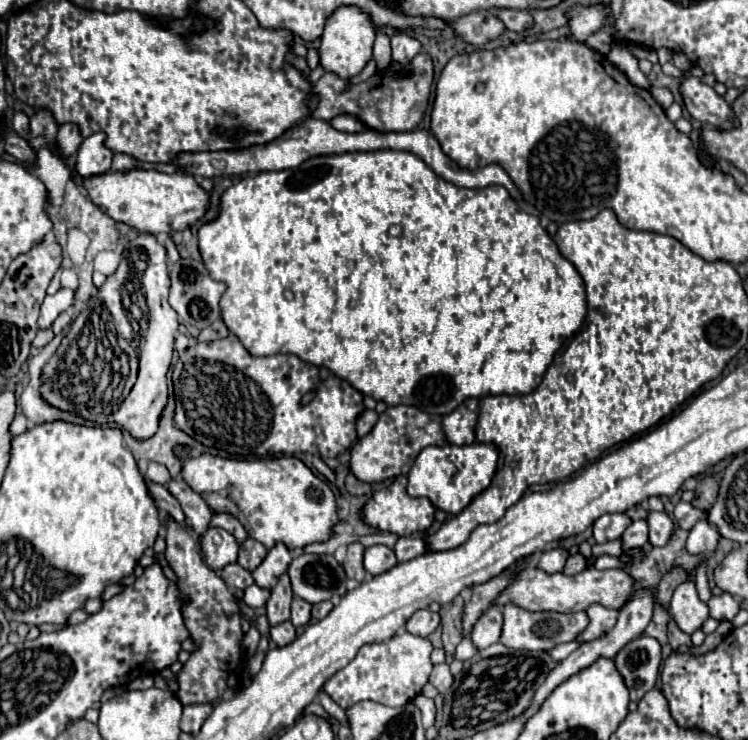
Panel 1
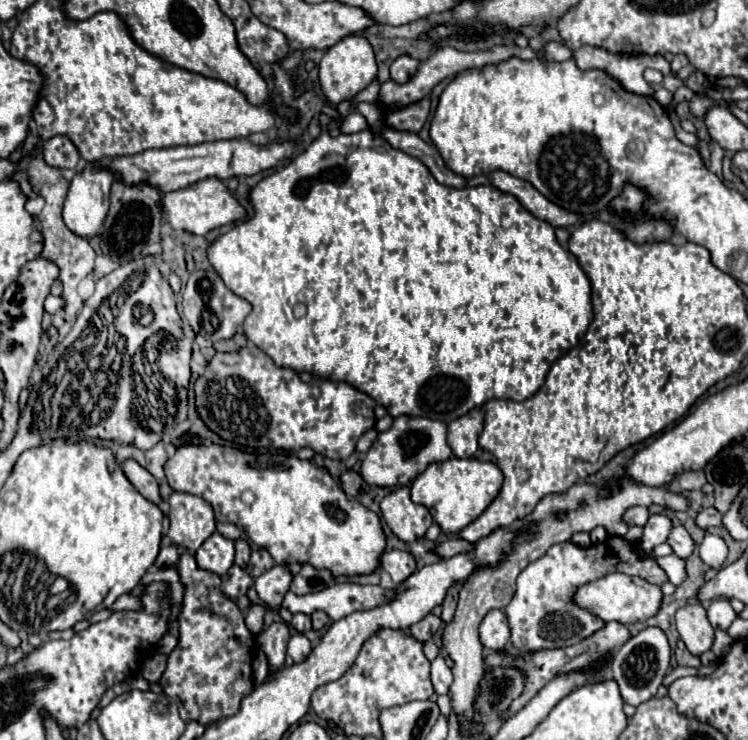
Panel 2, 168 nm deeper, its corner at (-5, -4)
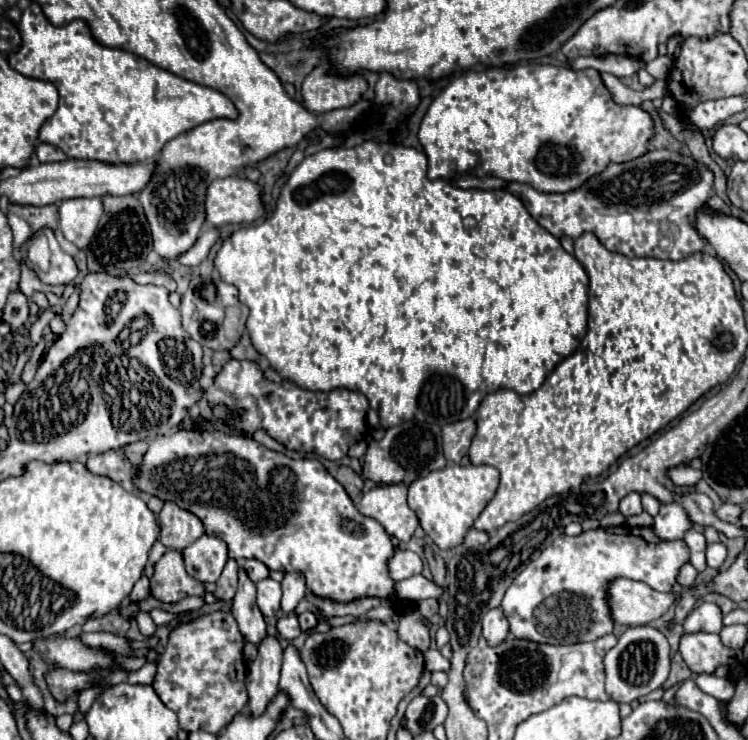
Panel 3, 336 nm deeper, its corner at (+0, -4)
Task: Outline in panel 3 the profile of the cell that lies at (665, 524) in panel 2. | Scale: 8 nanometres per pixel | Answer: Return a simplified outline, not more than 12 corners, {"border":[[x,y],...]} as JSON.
{"border":[[680,502],[660,504],[654,530],[664,540],[682,538],[692,520]]}

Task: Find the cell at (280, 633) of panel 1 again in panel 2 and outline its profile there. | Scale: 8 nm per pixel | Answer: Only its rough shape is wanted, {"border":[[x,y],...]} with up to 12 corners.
{"border":[[293,634],[287,644],[285,664],[301,662],[311,652],[303,634]]}

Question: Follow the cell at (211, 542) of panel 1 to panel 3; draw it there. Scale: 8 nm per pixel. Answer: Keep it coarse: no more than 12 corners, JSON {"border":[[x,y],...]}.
{"border":[[204,534],[184,550],[186,572],[216,582],[226,544]]}

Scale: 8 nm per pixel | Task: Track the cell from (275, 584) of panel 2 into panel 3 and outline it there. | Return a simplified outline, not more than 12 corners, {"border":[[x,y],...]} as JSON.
{"border":[[272,578],[256,584],[264,616],[280,610],[280,584]]}

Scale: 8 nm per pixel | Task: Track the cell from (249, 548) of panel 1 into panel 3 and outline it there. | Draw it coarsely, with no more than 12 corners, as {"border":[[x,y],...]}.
{"border":[[244,560],[242,568],[252,582],[268,578],[268,568],[260,560]]}

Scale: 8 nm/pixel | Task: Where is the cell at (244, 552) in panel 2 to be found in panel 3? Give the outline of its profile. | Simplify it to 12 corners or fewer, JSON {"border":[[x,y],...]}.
{"border":[[240,570],[232,614],[246,642],[266,638],[256,586]]}

